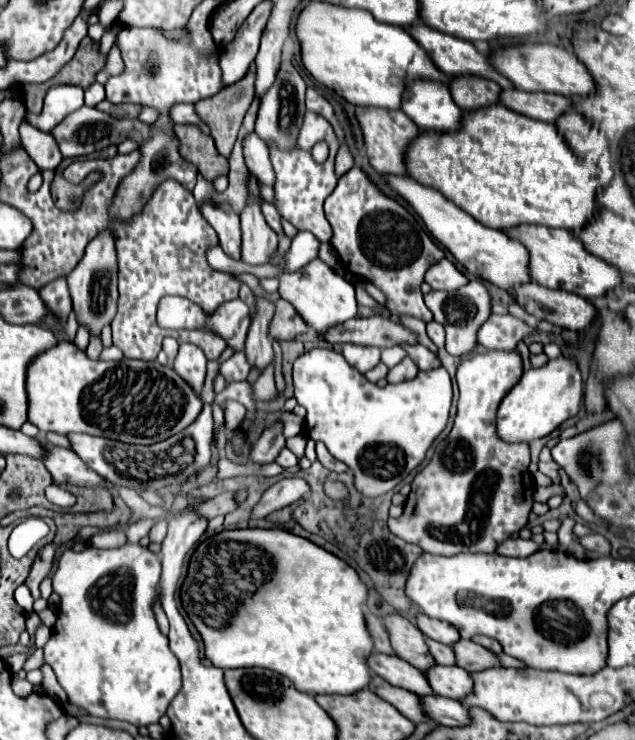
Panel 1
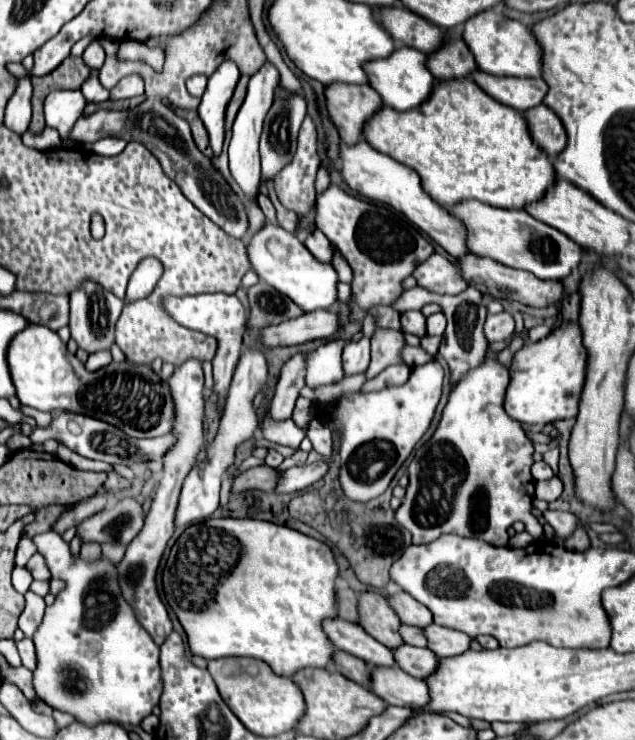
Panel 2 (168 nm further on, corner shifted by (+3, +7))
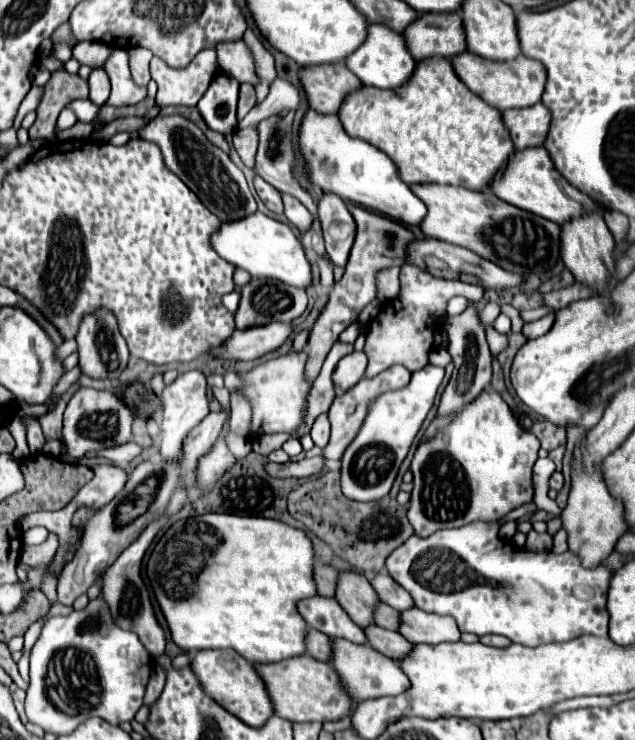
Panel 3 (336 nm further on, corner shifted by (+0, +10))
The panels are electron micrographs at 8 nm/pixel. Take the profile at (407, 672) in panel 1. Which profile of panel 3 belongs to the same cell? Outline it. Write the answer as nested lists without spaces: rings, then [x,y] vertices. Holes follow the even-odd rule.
[[[316,595],[312,599],[302,599],[298,609],[300,609],[300,615],[306,619],[306,623],[312,629],[316,629],[332,639],[348,639],[358,645],[368,643],[364,629],[360,629],[348,617],[348,613],[340,607],[340,603],[336,599]]]

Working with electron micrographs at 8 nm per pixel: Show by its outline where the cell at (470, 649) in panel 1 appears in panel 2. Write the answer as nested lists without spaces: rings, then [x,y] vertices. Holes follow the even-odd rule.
[[[429,624],[429,628],[423,628],[423,634],[427,638],[427,648],[431,652],[435,652],[439,658],[457,656],[457,654],[463,654],[465,650],[469,650],[471,638],[459,630]]]

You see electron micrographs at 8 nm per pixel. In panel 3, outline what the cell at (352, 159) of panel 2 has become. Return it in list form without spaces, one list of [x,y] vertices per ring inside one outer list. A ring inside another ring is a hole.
[[[310,109],[300,127],[300,151],[310,167],[312,183],[322,191],[332,191],[346,201],[372,211],[376,209],[406,225],[420,225],[420,221],[424,221],[426,205],[400,179],[396,163],[368,141],[350,137],[338,117],[320,117],[320,113]]]

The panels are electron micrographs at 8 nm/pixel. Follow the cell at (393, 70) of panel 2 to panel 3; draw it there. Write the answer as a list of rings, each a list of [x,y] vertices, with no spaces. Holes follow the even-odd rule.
[[[368,25],[368,41],[356,49],[352,57],[348,57],[346,67],[364,81],[364,85],[378,87],[378,89],[398,89],[416,71],[416,61],[412,59],[406,39],[400,33],[394,33],[392,29],[384,29],[384,25]]]

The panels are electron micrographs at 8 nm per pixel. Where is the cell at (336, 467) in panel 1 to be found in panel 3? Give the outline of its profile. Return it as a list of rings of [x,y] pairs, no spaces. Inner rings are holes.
[[[320,415],[316,421],[314,421],[314,427],[310,431],[310,437],[312,441],[322,449],[328,445],[330,441],[330,423],[328,423],[328,417],[326,415]]]

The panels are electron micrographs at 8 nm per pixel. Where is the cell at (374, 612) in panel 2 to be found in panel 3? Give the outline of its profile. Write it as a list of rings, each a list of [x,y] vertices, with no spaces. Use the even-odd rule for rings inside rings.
[[[344,573],[344,577],[340,577],[340,593],[336,593],[336,601],[362,629],[376,625],[374,611],[380,603],[380,597],[364,575]]]

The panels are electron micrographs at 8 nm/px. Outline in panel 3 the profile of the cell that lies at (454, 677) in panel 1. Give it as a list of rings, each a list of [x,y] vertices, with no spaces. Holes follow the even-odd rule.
[[[368,627],[366,637],[368,637],[368,643],[376,651],[380,651],[382,655],[386,655],[394,661],[402,661],[414,649],[414,645],[408,639],[404,639],[400,633],[388,631],[382,627]]]

